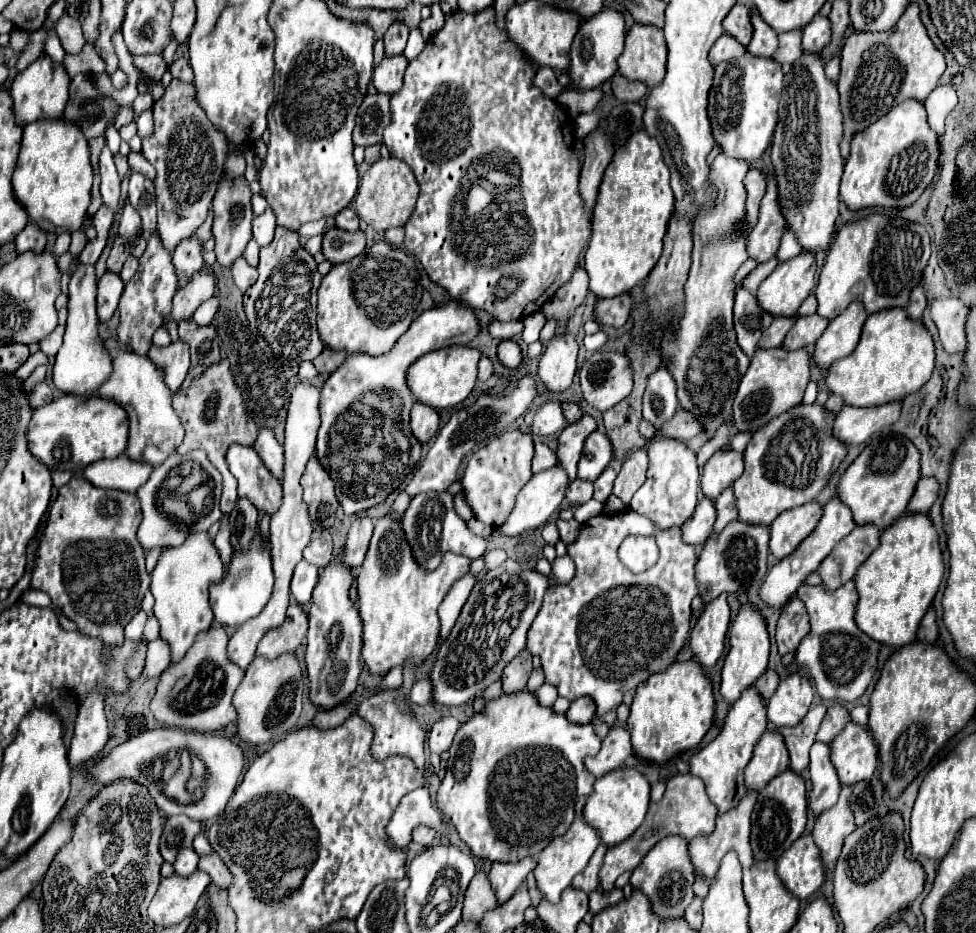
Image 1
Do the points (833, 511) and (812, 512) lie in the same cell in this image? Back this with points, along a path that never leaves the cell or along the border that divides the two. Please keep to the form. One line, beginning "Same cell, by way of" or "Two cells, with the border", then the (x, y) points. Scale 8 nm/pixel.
Two cells, with the border (779, 561), (792, 554), (817, 528), (818, 522), (820, 522), (823, 516), (823, 507)

